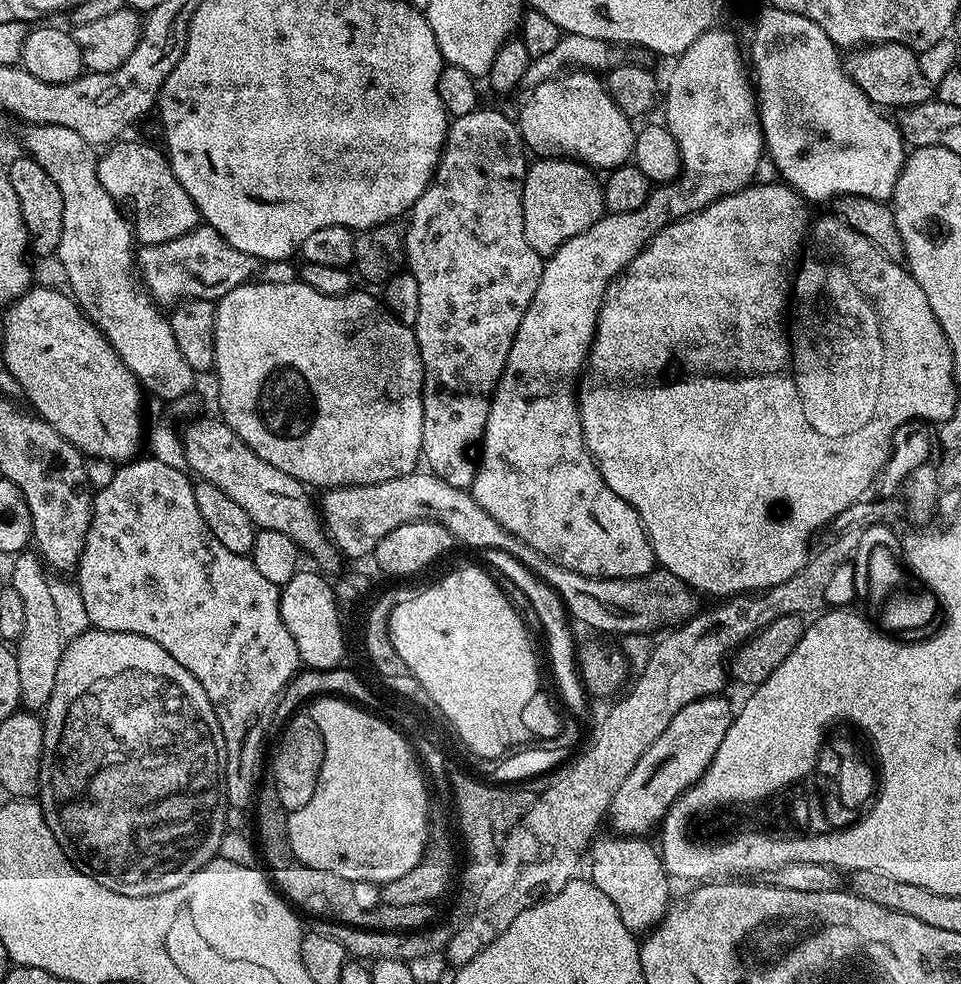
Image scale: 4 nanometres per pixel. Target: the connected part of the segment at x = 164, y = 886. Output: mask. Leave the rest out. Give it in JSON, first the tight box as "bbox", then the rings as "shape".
{"bbox":[38,627,226,896],"shape":[[[89,627],[80,636],[71,637],[65,643],[64,653],[58,662],[58,675],[54,677],[54,690],[50,694],[48,707],[42,713],[44,722],[44,753],[40,767],[40,790],[38,803],[44,811],[46,826],[58,838],[58,846],[66,854],[66,858],[75,868],[82,870],[90,878],[94,878],[106,890],[114,890],[127,896],[153,896],[166,894],[166,890],[174,890],[174,886],[182,886],[190,874],[202,870],[211,860],[217,859],[220,840],[226,831],[220,811],[225,811],[224,783],[226,782],[226,742],[222,738],[222,730],[218,726],[216,712],[212,708],[210,698],[206,698],[206,690],[186,670],[186,666],[178,666],[158,642],[146,638],[142,634],[129,632],[107,632],[101,628]]]}

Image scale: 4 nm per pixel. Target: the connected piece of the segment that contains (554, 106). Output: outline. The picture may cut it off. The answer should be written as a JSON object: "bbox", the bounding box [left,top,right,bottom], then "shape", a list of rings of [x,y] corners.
{"bbox":[518,71,636,170],"shape":[[[565,71],[531,89],[527,96],[528,101],[525,102],[520,116],[518,115],[518,127],[529,153],[537,152],[535,155],[540,158],[567,158],[596,170],[619,168],[631,161],[636,128],[630,117],[618,110],[614,98],[610,98],[607,83],[595,71]]]}

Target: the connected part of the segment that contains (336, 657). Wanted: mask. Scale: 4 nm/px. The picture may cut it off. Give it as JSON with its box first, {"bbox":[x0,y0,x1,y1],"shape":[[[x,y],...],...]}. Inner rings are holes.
{"bbox":[280,571,344,668],"shape":[[[298,571],[281,587],[280,621],[290,630],[290,638],[294,638],[294,646],[298,646],[298,654],[307,667],[334,668],[343,661],[340,659],[344,656],[344,628],[336,609],[337,593],[316,572]]]}

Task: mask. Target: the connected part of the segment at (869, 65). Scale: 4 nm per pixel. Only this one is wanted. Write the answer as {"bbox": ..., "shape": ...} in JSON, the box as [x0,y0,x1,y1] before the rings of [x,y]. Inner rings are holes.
{"bbox":[844,44,934,110],"shape":[[[869,44],[857,47],[847,53],[844,68],[866,94],[866,98],[884,110],[913,108],[934,96],[934,85],[926,82],[919,55],[905,44]]]}

